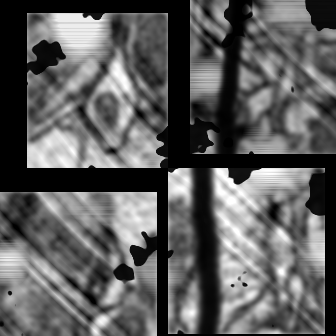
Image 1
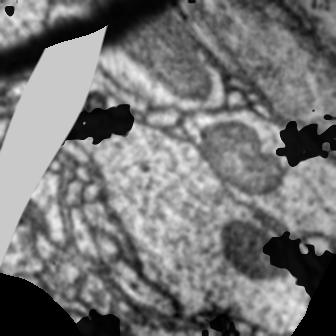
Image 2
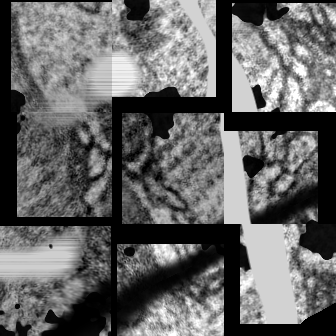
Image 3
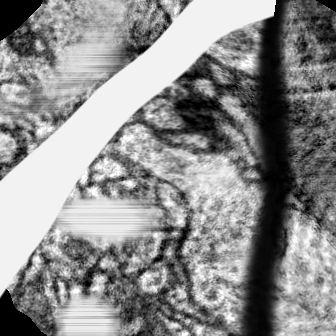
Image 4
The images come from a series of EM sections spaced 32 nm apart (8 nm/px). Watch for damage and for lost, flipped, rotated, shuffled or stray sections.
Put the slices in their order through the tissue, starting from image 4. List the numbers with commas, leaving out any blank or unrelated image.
4, 1, 3, 2

